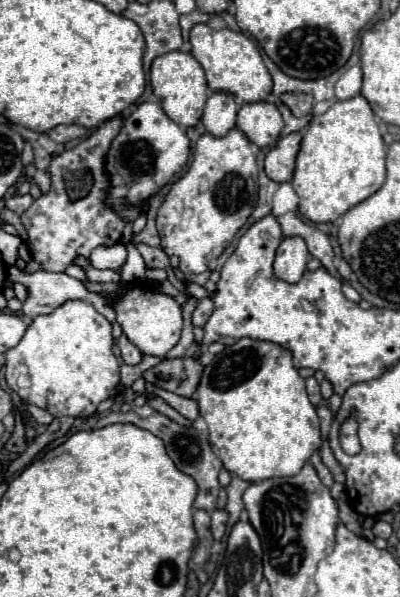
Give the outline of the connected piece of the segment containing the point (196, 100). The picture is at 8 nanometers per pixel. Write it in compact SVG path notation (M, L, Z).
M176 50L176 52L168 52L168 54L154 58L152 68L150 68L150 84L152 84L154 96L160 100L170 120L180 124L182 128L196 126L196 122L202 118L202 110L204 110L210 90L206 84L204 70L192 54Z

